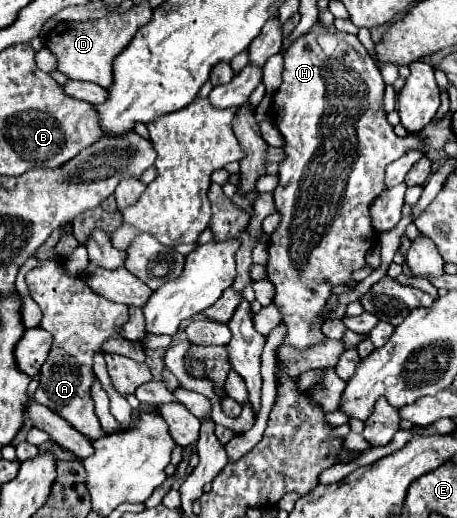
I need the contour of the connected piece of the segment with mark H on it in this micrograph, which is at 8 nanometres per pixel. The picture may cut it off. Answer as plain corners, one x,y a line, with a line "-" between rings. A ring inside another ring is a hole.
316,22
306,34
302,34
300,38
296,38
288,50
284,52
284,72
282,72
282,86
278,88
278,92
274,94
274,124
280,128
286,144
284,144
284,162
280,164
280,184
278,188
274,190
274,200
276,200
276,208
282,216
282,222
280,226
276,228
276,232
270,236
270,242
268,242
268,264
266,264
266,270
268,270
268,280
274,284
276,288
276,296
274,296
274,304
282,310
284,314
284,324
288,326
288,334
284,338
284,344
290,344
290,346
298,346
300,350
306,348
306,346
312,346
312,344
320,344
324,342
324,334
320,332
320,326
322,326
322,308
326,304
326,300
332,296
332,288
334,286
342,286
346,280
352,278
352,272
354,270
360,270
362,266
366,266
364,262
364,254
366,250
372,248
372,244
376,244
376,238
374,238
374,228
372,228
372,222
370,222
370,202
384,190
384,170
390,162
398,160
402,154
406,154
408,150
412,148
418,148
420,142
416,136
404,136
404,138
398,138
394,134
394,128
388,124
386,120
386,114
382,110
382,96
384,96
384,82
382,82
382,74
380,74
380,68
378,64
372,60
372,56
366,52
366,48
362,46
362,42
358,40
358,36
354,34
346,34
346,32
340,32
336,30
334,26
324,26
320,22

